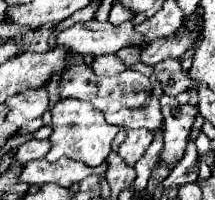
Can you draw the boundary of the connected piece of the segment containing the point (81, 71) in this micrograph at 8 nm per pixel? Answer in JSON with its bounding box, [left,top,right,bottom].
[60,64,164,132]

